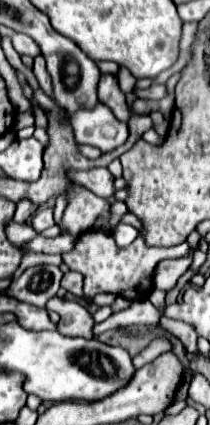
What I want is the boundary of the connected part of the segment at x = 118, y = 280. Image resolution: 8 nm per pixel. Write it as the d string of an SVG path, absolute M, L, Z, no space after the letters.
M90 229L90 231L84 231L78 235L78 241L72 251L62 253L62 261L72 271L82 273L86 297L94 297L98 293L112 293L112 295L120 295L130 301L140 301L140 299L148 299L148 295L152 293L152 287L154 287L152 277L154 277L156 265L164 259L186 257L188 253L190 253L188 243L180 243L180 245L168 247L168 249L156 249L156 247L146 245L142 235L138 235L132 241L132 245L118 247L110 233Z

